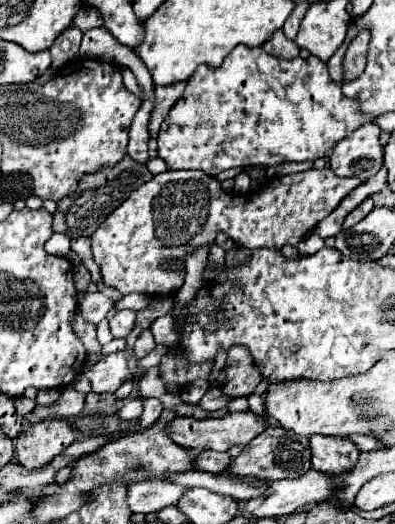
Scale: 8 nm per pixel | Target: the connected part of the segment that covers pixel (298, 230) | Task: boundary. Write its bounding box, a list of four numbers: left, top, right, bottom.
[91,167,363,297]

